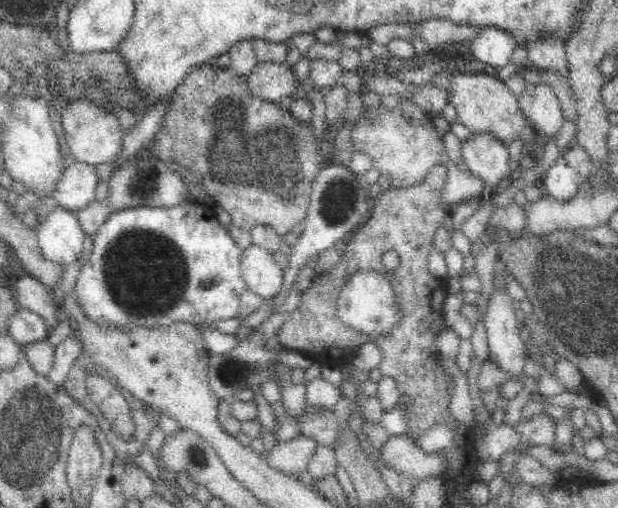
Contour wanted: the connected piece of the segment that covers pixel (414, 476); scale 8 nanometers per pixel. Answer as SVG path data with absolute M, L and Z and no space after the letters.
M403 434L388 437L376 448L382 463L401 475L402 482L407 486L417 485L428 477L438 477L444 466L440 455L426 453Z

